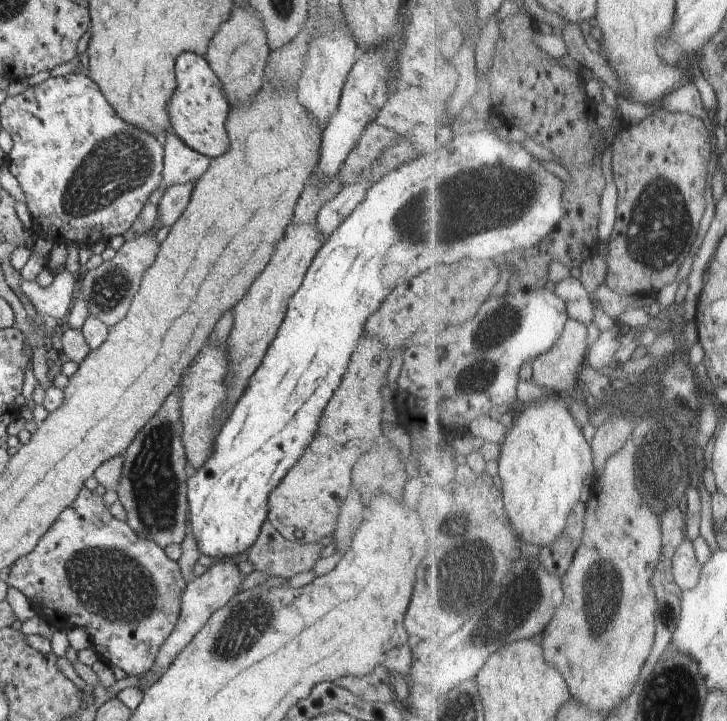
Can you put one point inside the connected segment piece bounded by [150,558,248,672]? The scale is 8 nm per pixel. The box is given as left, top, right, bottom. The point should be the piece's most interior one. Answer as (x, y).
(212, 590)

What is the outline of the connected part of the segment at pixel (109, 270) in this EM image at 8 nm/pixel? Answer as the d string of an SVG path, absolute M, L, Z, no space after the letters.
M150 230L143 234L136 232L135 236L124 241L116 251L114 258L104 261L93 271L87 271L80 280L81 289L88 304L88 316L92 315L102 320L109 327L122 320L140 288L144 273L154 264L160 248L161 245L158 244L155 235L152 235Z

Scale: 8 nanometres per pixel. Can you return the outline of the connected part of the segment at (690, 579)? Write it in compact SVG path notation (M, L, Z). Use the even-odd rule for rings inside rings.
M688 538L672 562L675 580L685 589L696 588L703 577L705 564L698 558L695 541Z

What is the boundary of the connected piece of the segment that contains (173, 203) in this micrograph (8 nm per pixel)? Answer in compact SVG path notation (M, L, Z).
M195 181L170 185L162 192L158 202L164 226L172 226L186 210L191 199Z

